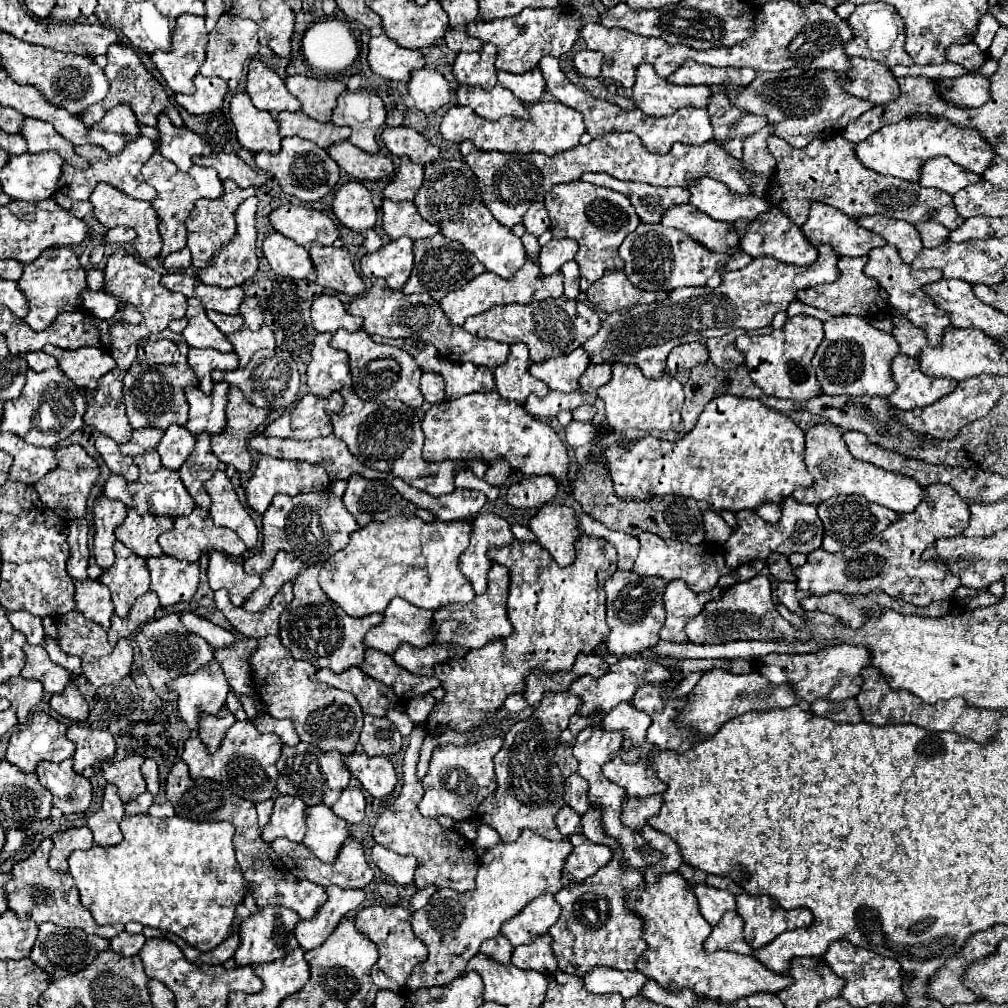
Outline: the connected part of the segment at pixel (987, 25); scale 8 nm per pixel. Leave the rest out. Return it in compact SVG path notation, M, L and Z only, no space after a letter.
M985 13L985 15L981 17L979 31L977 31L977 35L975 35L975 43L979 45L981 51L987 51L987 49L989 49L993 37L995 37L995 33L997 33L997 29L999 29L999 25L997 25L995 17L989 15L989 13Z

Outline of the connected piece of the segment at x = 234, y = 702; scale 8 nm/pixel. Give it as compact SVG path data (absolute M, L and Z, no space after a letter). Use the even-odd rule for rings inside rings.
M229 693L229 695L227 695L227 709L237 717L237 721L245 721L245 719L247 719L247 715L245 715L239 699L235 697L235 693Z

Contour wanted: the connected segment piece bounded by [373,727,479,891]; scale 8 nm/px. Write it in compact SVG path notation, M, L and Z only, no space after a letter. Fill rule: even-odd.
M415 727L413 733L409 735L409 747L403 759L401 793L379 815L375 829L373 829L373 839L375 843L399 855L417 857L419 867L417 867L415 881L413 881L417 889L435 885L435 887L451 887L455 891L471 891L475 887L475 873L479 867L479 857L477 857L477 851L473 849L475 845L469 839L465 839L457 829L445 829L435 819L423 817L418 811L417 806L424 795L424 788L415 775L415 765L419 759L419 749L423 745L423 739L425 739L425 731Z

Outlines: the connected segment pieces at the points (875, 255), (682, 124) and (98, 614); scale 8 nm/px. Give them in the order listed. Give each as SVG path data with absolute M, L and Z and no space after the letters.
M883 245L883 247L875 247L871 249L869 253L869 263L865 265L865 275L875 279L887 293L889 293L889 301L895 309L899 309L907 319L911 319L911 323L915 323L917 327L923 327L929 341L939 341L939 337L943 335L943 329L947 325L951 325L949 321L949 315L947 313L941 313L939 309L935 309L935 303L929 301L925 297L925 293L921 291L923 285L927 283L933 283L933 281L939 281L941 279L941 271L935 271L935 269L929 269L929 271L919 271L919 269L913 269L911 265L903 263L899 259L899 253L893 245Z
M543 57L539 61L539 69L543 73L543 79L547 83L547 91L561 103L573 107L575 111L583 113L585 117L585 127L587 127L587 133L597 139L599 135L607 135L607 133L613 133L613 131L619 131L619 133L635 133L641 137L643 145L651 151L651 153L659 153L659 155L665 155L675 143L683 143L683 145L703 145L707 141L713 139L713 127L711 127L711 121L709 121L709 113L707 109L701 109L701 107L683 107L679 109L677 113L669 115L669 117L649 117L649 115L643 115L639 109L633 109L633 111L621 111L619 107L611 105L609 101L601 101L601 99L595 99L593 95L589 95L587 91L579 89L577 85L573 85L567 75L561 71L561 65L559 65L559 59L557 57Z
M75 581L75 611L109 629L109 617L113 615L111 593L99 581Z

